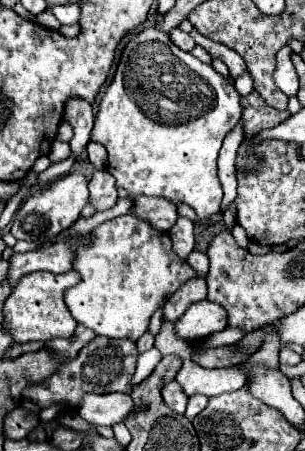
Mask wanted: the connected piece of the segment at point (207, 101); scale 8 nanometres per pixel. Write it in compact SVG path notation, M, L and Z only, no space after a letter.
M148 27L134 35L118 63L114 81L106 89L100 111L94 119L90 139L102 143L108 151L106 171L114 175L116 187L124 187L132 197L154 195L164 197L174 205L188 205L200 219L220 211L222 187L216 173L216 159L224 137L242 117L240 93L230 79L220 77L212 65L204 65L192 53L186 53L170 41L158 27Z

